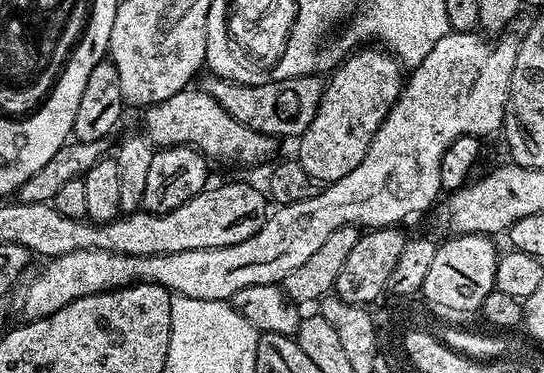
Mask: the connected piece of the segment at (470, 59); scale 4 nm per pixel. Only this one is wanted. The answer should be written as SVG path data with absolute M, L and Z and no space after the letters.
M514 29L494 38L468 31L451 31L440 37L432 53L409 72L398 100L372 137L364 161L352 173L344 173L334 183L325 184L314 197L271 210L266 224L248 241L240 241L240 245L167 255L117 255L115 251L100 249L58 255L45 264L46 271L27 285L21 318L43 319L80 297L127 287L130 283L155 283L174 295L200 301L230 301L240 289L248 289L248 285L281 284L336 229L355 225L366 229L393 227L402 225L409 215L429 212L443 194L440 161L444 161L448 145L465 135L485 137L505 124L510 105L510 74L521 44L522 35Z

